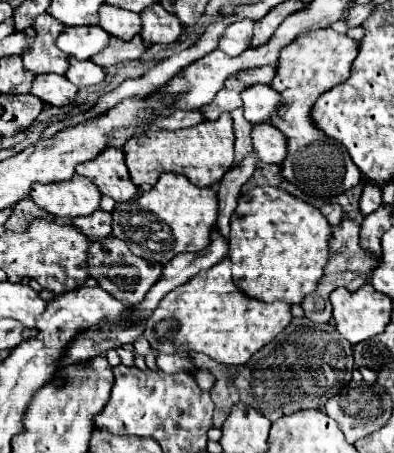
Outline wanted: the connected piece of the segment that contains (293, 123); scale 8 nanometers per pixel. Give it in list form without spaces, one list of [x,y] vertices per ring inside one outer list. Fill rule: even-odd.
[[[331,27],[311,29],[281,51],[277,75],[271,81],[271,87],[283,97],[277,113],[271,117],[271,125],[277,127],[289,141],[289,153],[281,165],[281,175],[313,197],[335,197],[361,183],[361,171],[355,163],[351,163],[347,151],[327,139],[309,117],[317,97],[349,77],[351,63],[357,53],[359,43],[345,33],[337,33]]]

